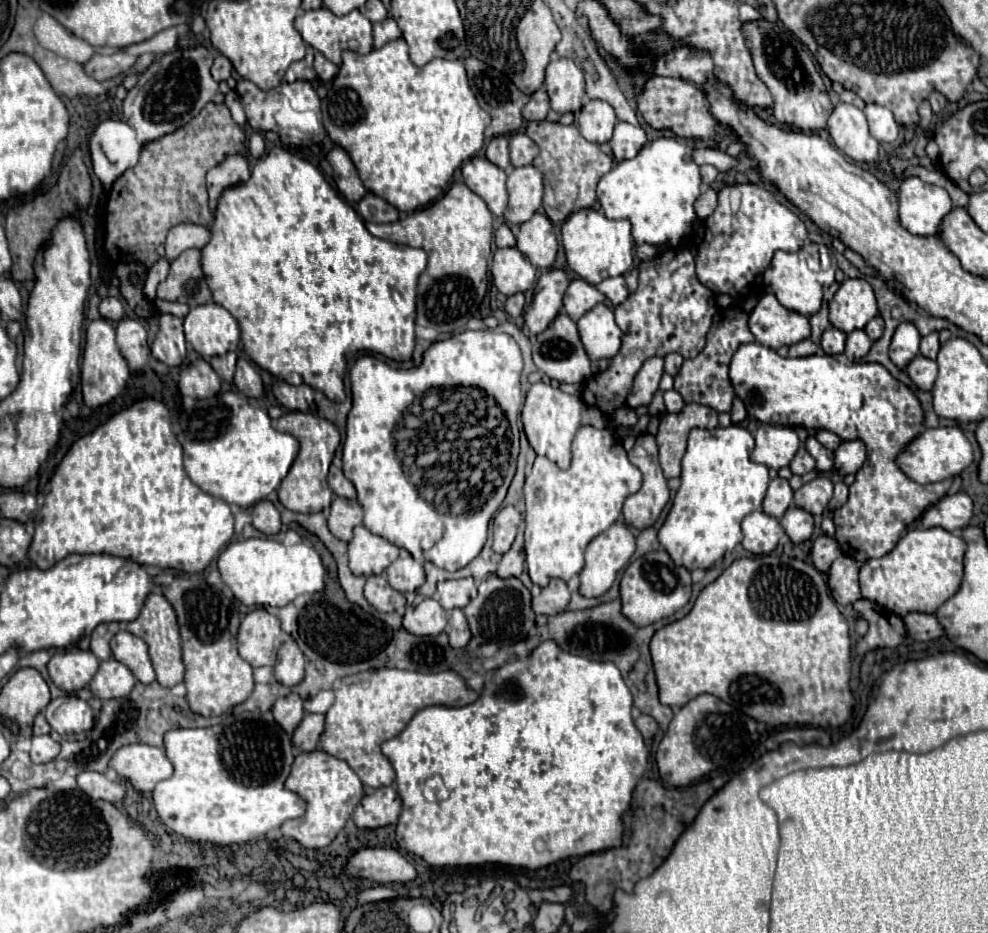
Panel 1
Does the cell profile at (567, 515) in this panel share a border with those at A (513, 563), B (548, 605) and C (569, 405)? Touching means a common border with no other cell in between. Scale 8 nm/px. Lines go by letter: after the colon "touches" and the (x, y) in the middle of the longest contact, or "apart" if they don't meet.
A: touches (523, 545)
B: touches (553, 578)
C: touches (571, 454)

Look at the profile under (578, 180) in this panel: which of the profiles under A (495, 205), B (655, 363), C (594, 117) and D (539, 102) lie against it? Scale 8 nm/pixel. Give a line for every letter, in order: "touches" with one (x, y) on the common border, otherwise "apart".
A: apart
B: apart
C: touches (584, 137)
D: touches (535, 120)

